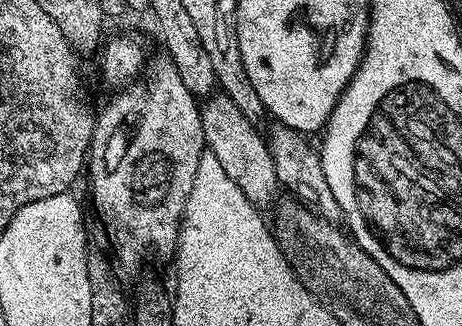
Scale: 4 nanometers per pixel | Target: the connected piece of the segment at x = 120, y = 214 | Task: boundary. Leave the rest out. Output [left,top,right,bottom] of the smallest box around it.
[89,57,205,271]

